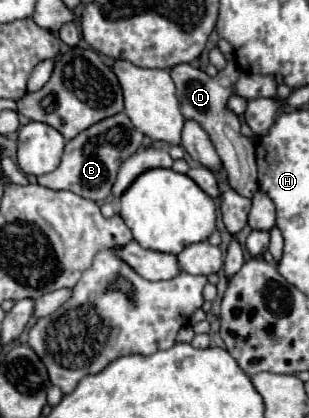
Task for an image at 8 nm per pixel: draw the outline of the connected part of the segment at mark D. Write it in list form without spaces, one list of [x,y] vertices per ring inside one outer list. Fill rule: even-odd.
[[[230,60],[224,70],[218,70],[216,76],[208,76],[204,70],[194,68],[190,64],[178,64],[172,68],[172,80],[176,84],[176,98],[180,102],[182,116],[188,120],[196,120],[210,136],[212,144],[216,146],[216,152],[226,168],[228,182],[232,190],[236,190],[240,196],[252,198],[258,190],[256,180],[256,160],[254,160],[254,140],[240,134],[240,120],[234,112],[228,110],[228,98],[232,96],[234,82],[240,76],[240,68],[236,60]]]

